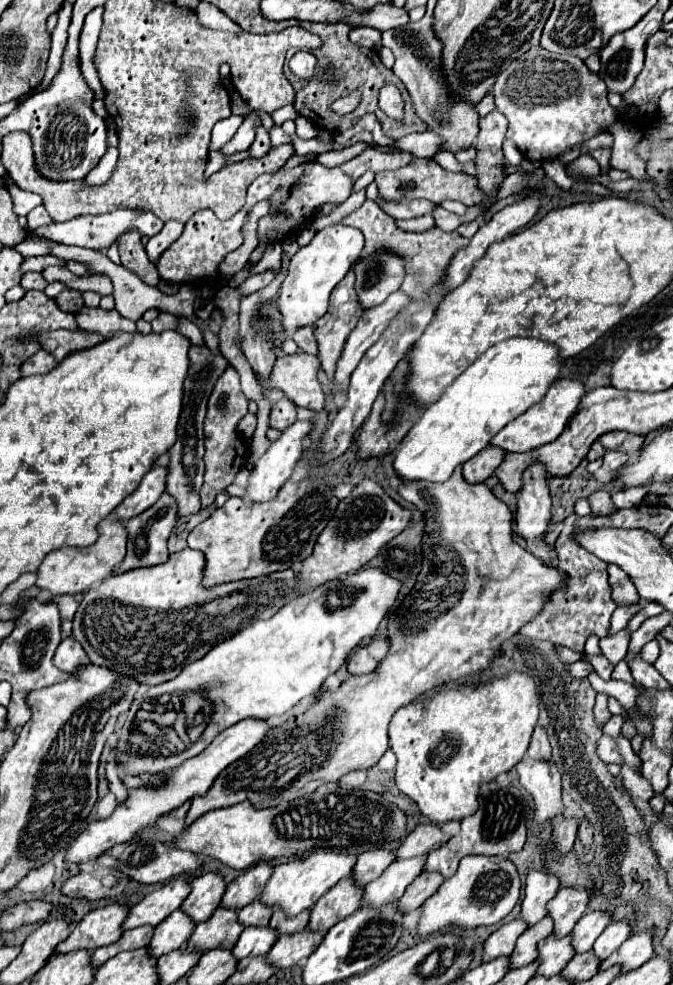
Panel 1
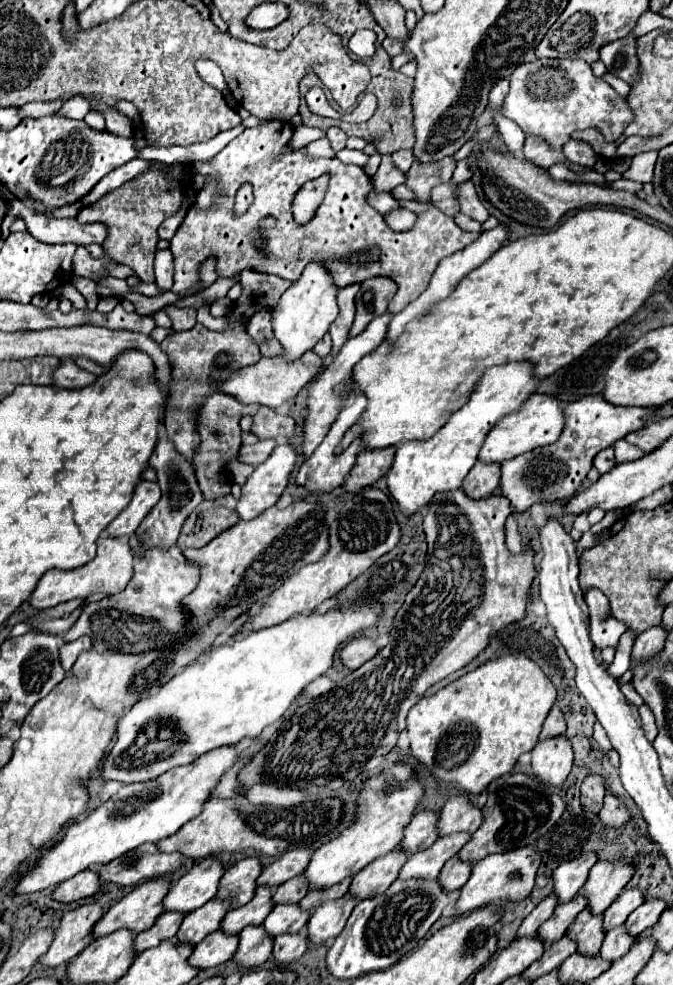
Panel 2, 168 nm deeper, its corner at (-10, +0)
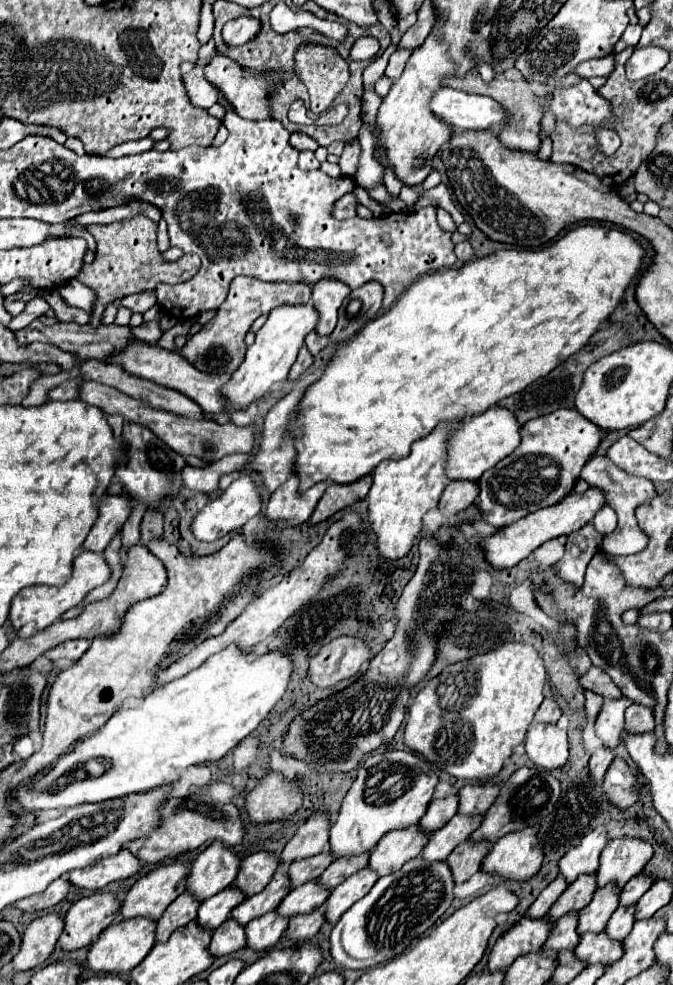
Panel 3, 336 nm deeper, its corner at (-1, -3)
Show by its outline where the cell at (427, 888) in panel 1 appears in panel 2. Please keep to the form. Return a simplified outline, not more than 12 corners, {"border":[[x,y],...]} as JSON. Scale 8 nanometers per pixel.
{"border":[[452,857],[438,881],[446,891],[460,889],[472,873],[472,863]]}

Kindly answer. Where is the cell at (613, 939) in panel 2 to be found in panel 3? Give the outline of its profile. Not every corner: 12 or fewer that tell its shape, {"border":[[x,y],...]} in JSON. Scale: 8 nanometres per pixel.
{"border":[[633,906],[617,908],[609,918],[605,934],[623,942],[631,932]]}

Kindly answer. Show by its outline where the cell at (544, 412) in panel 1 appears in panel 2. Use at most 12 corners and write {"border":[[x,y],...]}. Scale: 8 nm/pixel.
{"border":[[550,395],[492,427],[482,463],[502,463],[560,437],[564,403]]}

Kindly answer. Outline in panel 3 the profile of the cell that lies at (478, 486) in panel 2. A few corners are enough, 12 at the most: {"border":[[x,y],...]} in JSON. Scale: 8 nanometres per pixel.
{"border":[[451,480],[439,510],[451,516],[479,496],[477,480]]}

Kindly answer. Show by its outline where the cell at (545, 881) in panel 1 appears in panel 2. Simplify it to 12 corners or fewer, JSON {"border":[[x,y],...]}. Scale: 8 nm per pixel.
{"border":[[596,853],[564,861],[552,875],[560,903],[576,897]]}

